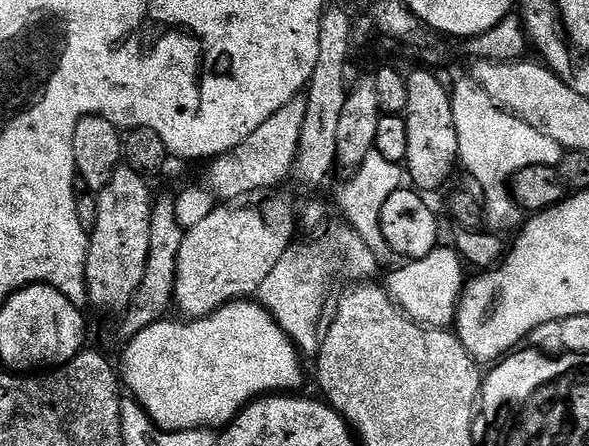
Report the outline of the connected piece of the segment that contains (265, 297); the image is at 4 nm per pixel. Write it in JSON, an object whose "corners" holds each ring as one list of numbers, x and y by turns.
{"corners":[[342,221,339,227,330,227,322,235,322,240,314,239,311,243,295,242,284,253,284,257,280,257,280,261,276,261,276,269,272,269,272,273,268,273,264,285,260,285,256,299,263,307,269,311,286,333,288,337,298,348,299,352,306,357,317,356,322,346,322,335,320,332,324,327,324,319,322,323,322,310,326,307,326,294,330,291,330,282,333,279,354,279,350,281,370,281,375,278,380,267,380,260,374,256,372,249,368,249,368,245,364,245,360,233,356,233,356,229,352,229,350,224]]}

